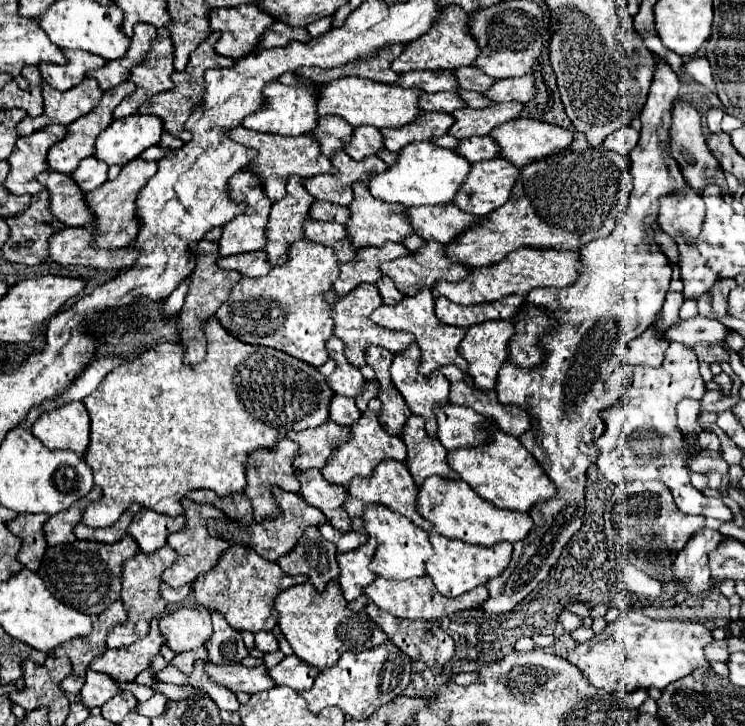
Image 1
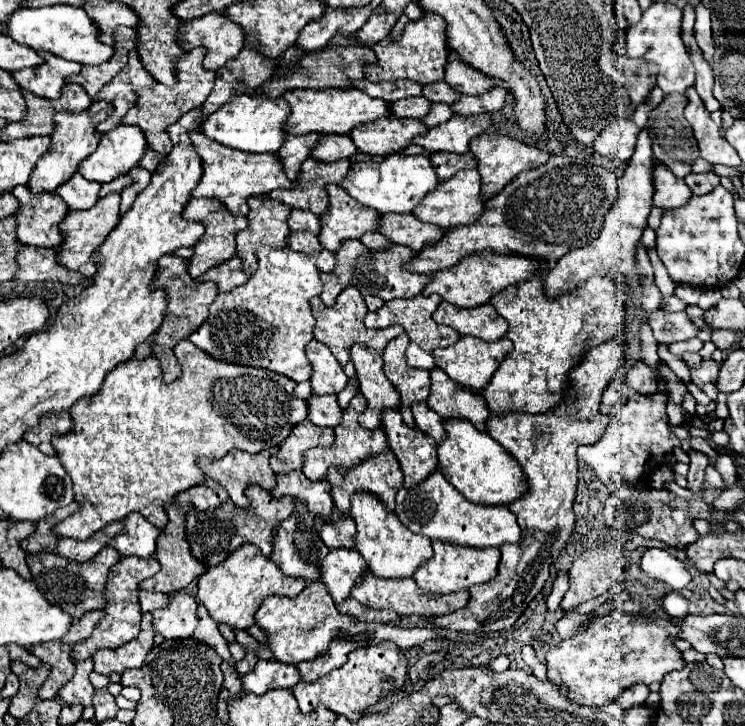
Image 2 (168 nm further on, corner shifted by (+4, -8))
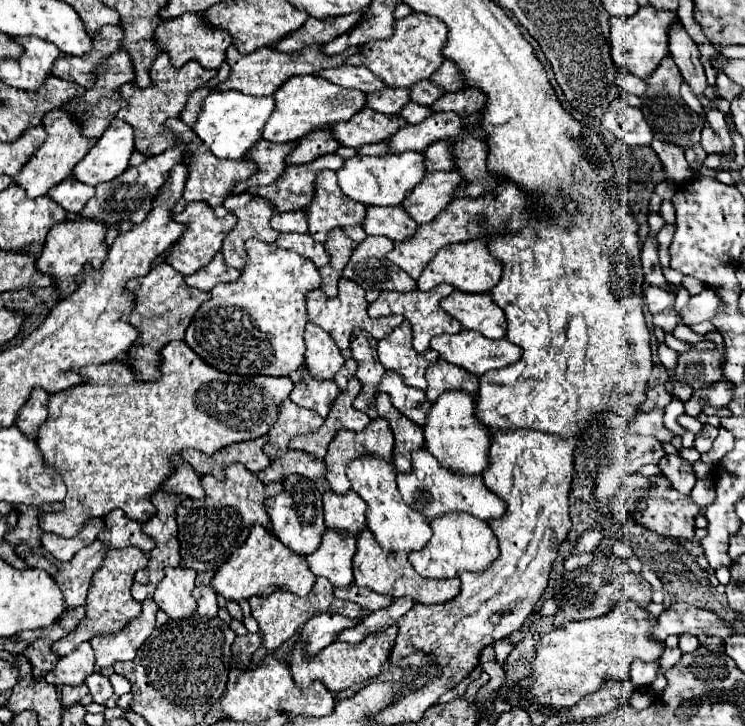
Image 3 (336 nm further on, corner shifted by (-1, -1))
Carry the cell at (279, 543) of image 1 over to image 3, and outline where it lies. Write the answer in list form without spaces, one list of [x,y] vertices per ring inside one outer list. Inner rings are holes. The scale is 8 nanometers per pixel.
[[[241,464],[229,466],[229,470],[225,470],[225,480],[201,476],[201,484],[205,490],[203,500],[187,498],[177,506],[177,538],[181,544],[181,558],[187,568],[193,568],[197,572],[215,572],[247,540],[247,530],[253,524],[271,528],[269,514],[263,506],[267,490],[265,484],[259,482],[255,474],[245,470],[245,466]]]

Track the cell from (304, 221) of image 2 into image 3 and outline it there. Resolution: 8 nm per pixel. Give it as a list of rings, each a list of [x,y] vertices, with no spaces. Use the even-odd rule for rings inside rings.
[[[275,212],[271,216],[271,228],[277,232],[307,232],[307,218],[305,212]]]

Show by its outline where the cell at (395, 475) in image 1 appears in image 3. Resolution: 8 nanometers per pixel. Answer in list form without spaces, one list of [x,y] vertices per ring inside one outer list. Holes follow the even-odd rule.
[[[375,418],[361,432],[341,430],[341,434],[337,434],[337,438],[333,438],[333,442],[329,444],[329,450],[323,458],[323,462],[327,466],[325,480],[329,482],[333,492],[345,494],[351,488],[345,470],[347,470],[347,464],[353,458],[357,458],[359,454],[379,454],[381,458],[391,462],[393,432],[389,428],[389,422],[385,422],[383,418]]]

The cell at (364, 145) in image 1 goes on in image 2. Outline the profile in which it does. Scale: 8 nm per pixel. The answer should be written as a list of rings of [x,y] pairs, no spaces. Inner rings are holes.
[[[324,135],[320,139],[320,145],[312,151],[312,157],[318,161],[332,163],[340,159],[350,159],[356,153],[358,149],[348,135]]]

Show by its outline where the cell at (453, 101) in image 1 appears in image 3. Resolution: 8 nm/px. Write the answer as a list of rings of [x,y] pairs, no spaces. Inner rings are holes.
[[[389,86],[385,90],[365,96],[365,106],[383,114],[397,114],[401,106],[405,106],[407,102],[409,102],[409,90],[389,88]]]

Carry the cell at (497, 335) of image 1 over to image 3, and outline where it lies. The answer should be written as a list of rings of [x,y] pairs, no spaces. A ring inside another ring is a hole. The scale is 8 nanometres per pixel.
[[[461,330],[461,334],[453,336],[435,336],[431,338],[431,348],[437,350],[443,360],[461,366],[475,376],[515,364],[523,354],[523,350],[513,346],[507,338],[489,340],[483,334],[471,330]]]

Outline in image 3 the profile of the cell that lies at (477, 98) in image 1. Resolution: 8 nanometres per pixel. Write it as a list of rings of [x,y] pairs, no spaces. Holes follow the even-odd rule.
[[[409,102],[409,104],[403,106],[403,110],[399,112],[399,116],[405,118],[407,124],[419,124],[419,122],[423,122],[429,116],[429,112],[431,110],[427,106],[419,106],[415,102]]]

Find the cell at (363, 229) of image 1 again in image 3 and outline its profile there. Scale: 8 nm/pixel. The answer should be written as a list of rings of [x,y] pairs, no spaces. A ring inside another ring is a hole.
[[[321,170],[315,178],[313,202],[307,206],[305,214],[311,238],[315,242],[325,242],[329,230],[361,224],[365,218],[365,206],[341,194],[333,170]]]

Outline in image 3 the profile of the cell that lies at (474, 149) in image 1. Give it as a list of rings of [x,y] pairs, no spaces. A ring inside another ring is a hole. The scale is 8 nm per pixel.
[[[437,140],[431,146],[427,146],[425,154],[425,170],[427,172],[437,172],[437,170],[453,170],[453,156],[451,156],[451,146],[445,140]]]

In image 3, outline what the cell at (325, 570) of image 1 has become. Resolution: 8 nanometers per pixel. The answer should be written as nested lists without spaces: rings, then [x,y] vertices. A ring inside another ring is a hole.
[[[291,474],[289,478],[283,480],[283,492],[273,496],[273,498],[267,498],[265,506],[267,506],[267,514],[271,516],[273,530],[275,530],[277,538],[285,546],[289,546],[293,552],[297,552],[301,556],[307,556],[319,546],[325,524],[323,524],[321,492],[319,492],[315,480],[301,478],[299,474]]]

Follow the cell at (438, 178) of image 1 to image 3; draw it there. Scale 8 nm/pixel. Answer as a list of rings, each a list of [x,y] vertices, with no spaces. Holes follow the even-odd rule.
[[[411,150],[385,156],[353,156],[345,160],[341,170],[337,170],[339,186],[351,200],[365,206],[401,206],[407,192],[425,176],[423,160],[421,152]]]

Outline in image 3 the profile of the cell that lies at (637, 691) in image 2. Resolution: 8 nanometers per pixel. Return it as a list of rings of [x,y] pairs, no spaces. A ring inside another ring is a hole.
[[[633,662],[631,668],[631,680],[635,688],[647,688],[657,678],[657,662]]]

